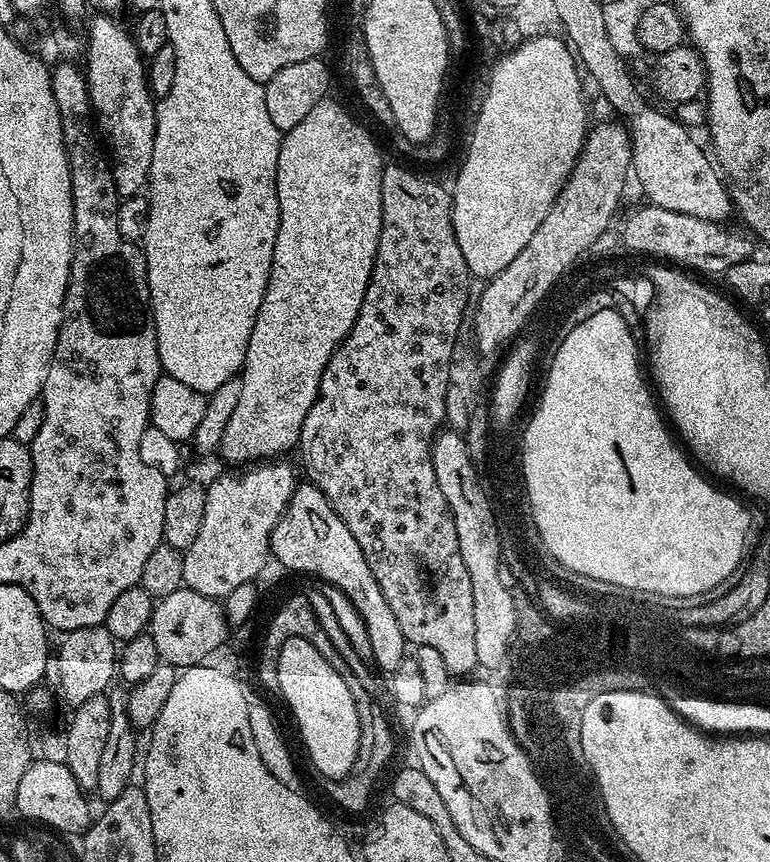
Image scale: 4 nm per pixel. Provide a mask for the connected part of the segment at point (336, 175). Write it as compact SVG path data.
M325 98L298 122L290 131L283 133L278 154L278 170L276 171L276 189L278 190L278 238L274 238L274 258L270 278L266 282L266 294L262 298L262 306L258 306L258 318L254 318L254 330L250 330L250 342L246 346L244 367L239 373L240 393L234 406L234 414L230 414L230 422L226 422L226 430L222 433L222 440L218 449L228 464L248 466L253 462L267 462L273 458L280 458L283 452L288 452L300 443L302 422L306 422L306 414L310 414L310 406L314 406L316 396L320 392L322 374L334 354L334 350L350 334L354 322L360 317L362 298L366 298L368 283L376 265L376 251L382 234L382 174L386 167L386 160L380 157L380 148L376 140L343 108L335 104L332 98Z

